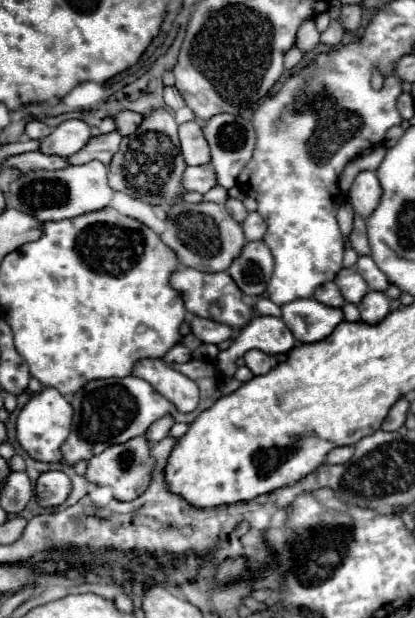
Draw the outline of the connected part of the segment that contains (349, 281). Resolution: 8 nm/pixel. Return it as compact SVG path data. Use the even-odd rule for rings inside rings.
M342 269L342 271L338 271L334 283L338 283L338 289L342 291L342 297L348 303L354 303L354 305L358 305L360 299L368 293L368 285L358 275L356 269Z

